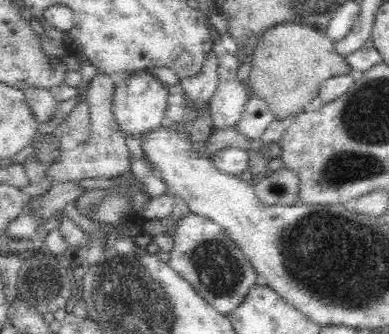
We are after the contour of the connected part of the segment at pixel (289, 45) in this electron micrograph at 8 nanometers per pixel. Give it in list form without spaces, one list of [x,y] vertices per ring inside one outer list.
[[[283,22],[283,24],[275,24],[271,28],[265,29],[248,66],[250,67],[249,76],[245,84],[249,92],[265,100],[275,118],[285,121],[314,105],[314,99],[322,82],[338,74],[353,74],[343,57],[335,52],[334,42],[324,31],[296,22]]]

